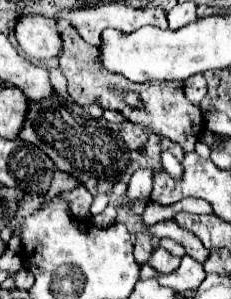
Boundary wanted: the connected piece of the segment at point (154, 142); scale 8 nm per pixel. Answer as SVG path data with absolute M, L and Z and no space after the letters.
M57 84L55 96L29 102L27 120L23 122L19 138L41 148L59 170L79 178L93 196L103 192L109 194L115 182L129 182L135 168L149 166L157 172L161 168L161 150L171 150L177 160L183 160L183 148L179 144L133 122L113 124L105 118L91 118L83 106L71 102L71 98L65 98L65 94L59 94Z

